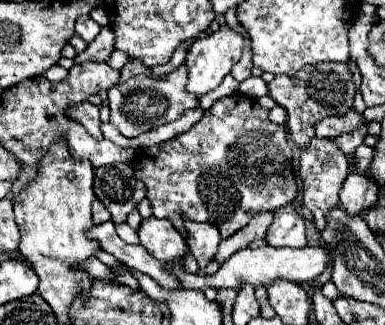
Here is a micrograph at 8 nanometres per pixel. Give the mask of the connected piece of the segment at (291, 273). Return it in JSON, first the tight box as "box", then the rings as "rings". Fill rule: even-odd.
{"box":[169,247,331,289],"rings":[[[259,247],[259,249],[241,249],[237,253],[233,253],[217,273],[213,275],[197,275],[197,273],[187,273],[183,269],[183,263],[169,263],[169,271],[173,271],[173,275],[177,275],[177,281],[181,283],[183,289],[223,289],[223,287],[239,287],[243,283],[249,283],[253,287],[259,285],[269,285],[277,279],[285,279],[285,281],[293,281],[293,283],[307,283],[313,281],[315,277],[319,277],[327,263],[331,261],[331,251],[325,247],[303,247],[303,249],[275,249],[275,247]]]}

